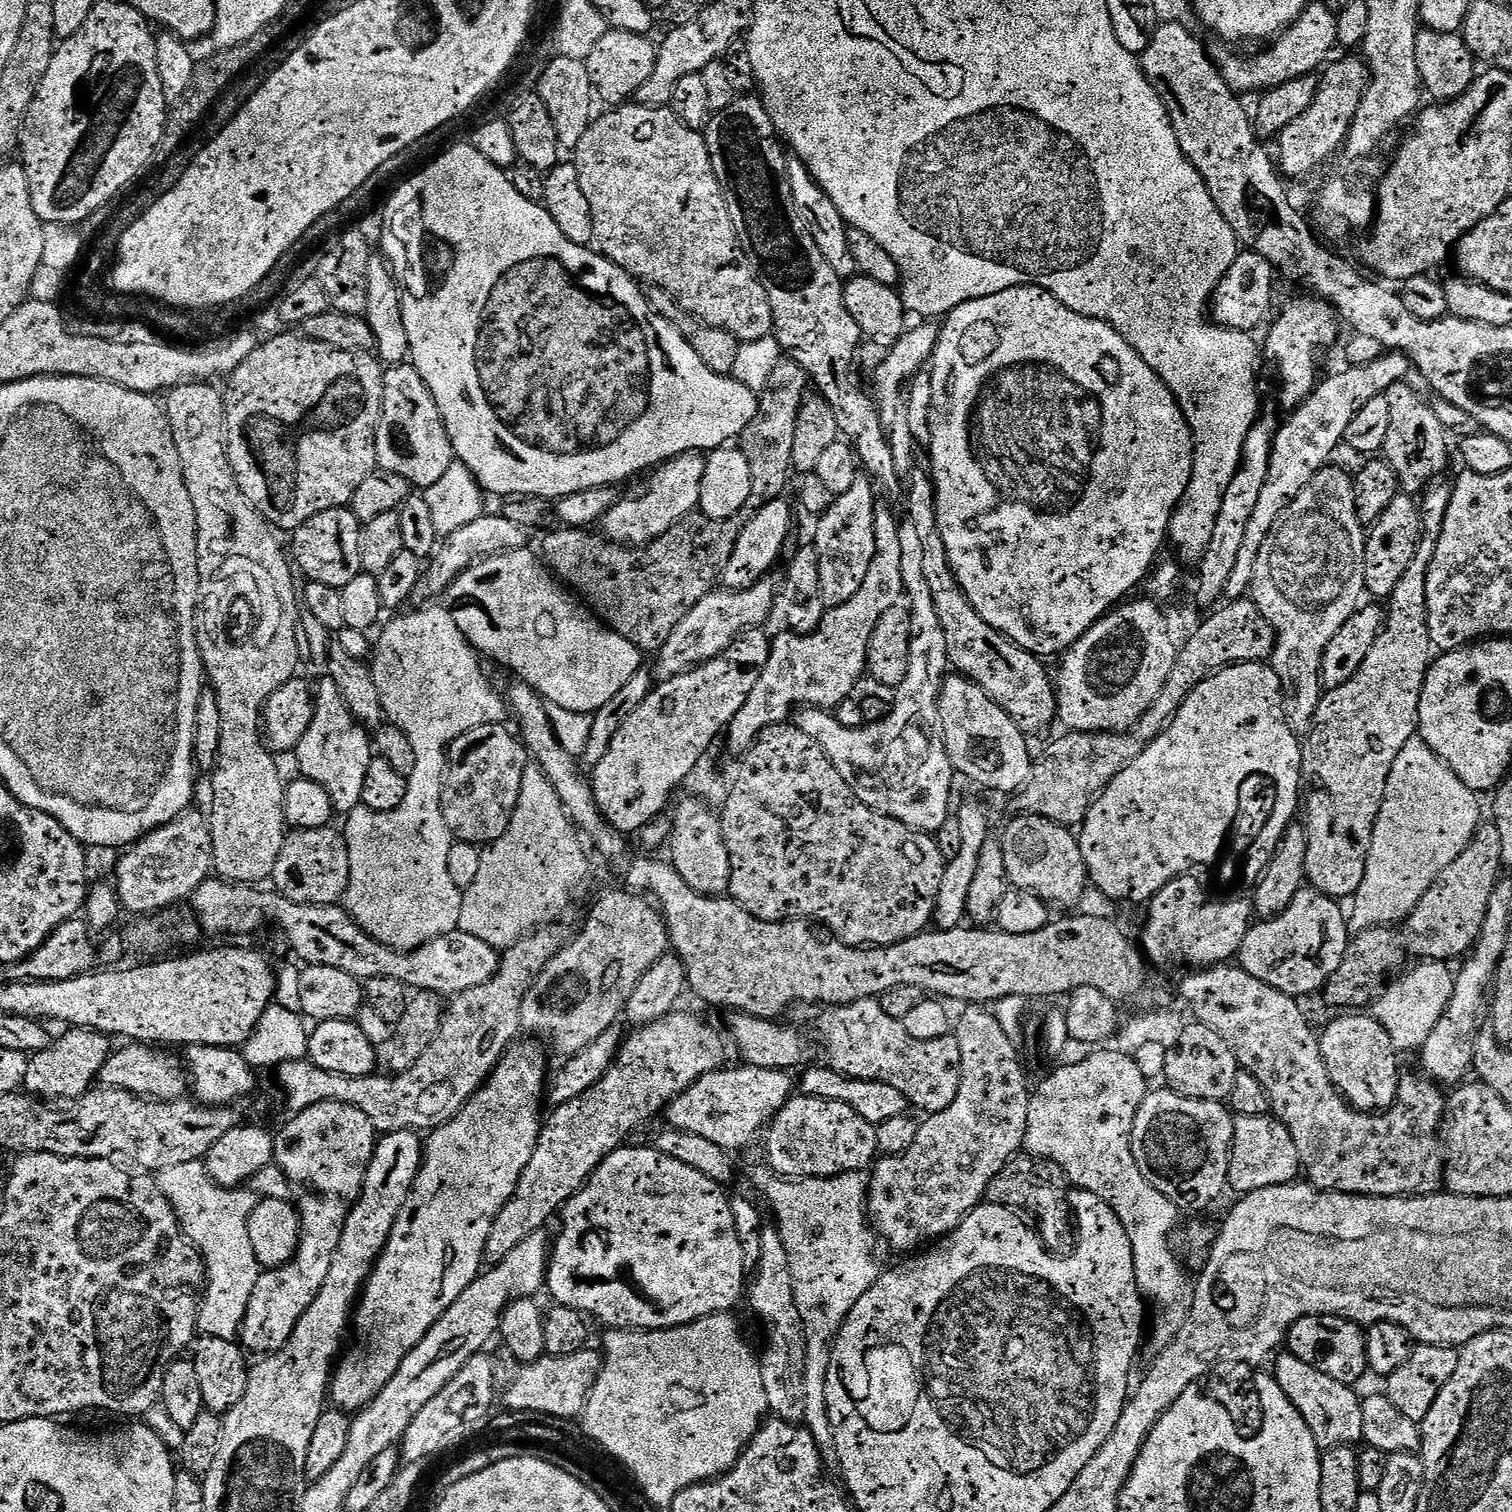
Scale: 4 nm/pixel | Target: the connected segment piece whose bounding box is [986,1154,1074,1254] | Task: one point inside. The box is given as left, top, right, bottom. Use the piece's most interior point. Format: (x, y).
(1027, 1183)

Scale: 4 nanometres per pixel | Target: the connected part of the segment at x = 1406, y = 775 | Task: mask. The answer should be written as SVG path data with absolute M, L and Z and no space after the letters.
M1414 738L1402 746L1402 754L1394 758L1394 766L1390 770L1390 778L1386 786L1384 801L1378 814L1378 822L1374 830L1374 842L1370 846L1370 854L1366 862L1366 874L1362 878L1362 886L1356 891L1352 912L1350 908L1350 924L1356 932L1365 932L1367 928L1392 926L1407 920L1418 906L1422 894L1430 890L1430 886L1466 850L1472 835L1482 823L1480 804L1477 793L1464 785L1453 772L1442 763L1430 750L1426 741Z

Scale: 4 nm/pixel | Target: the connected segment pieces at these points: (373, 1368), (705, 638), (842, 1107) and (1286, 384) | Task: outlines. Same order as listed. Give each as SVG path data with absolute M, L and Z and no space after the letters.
M517 1043L515 1046L509 1047L504 1057L497 1062L496 1068L488 1078L488 1083L478 1089L477 1092L468 1099L464 1104L463 1110L460 1111L451 1122L443 1124L441 1128L435 1129L435 1131L427 1137L429 1140L426 1140L426 1156L430 1164L432 1160L432 1168L436 1171L432 1176L432 1184L436 1187L436 1193L417 1210L416 1217L412 1220L412 1229L408 1232L408 1240L404 1240L403 1223L398 1222L392 1227L392 1237L388 1239L388 1244L385 1246L384 1252L380 1255L379 1260L377 1260L375 1268L372 1269L372 1274L369 1276L367 1284L364 1285L364 1291L358 1301L358 1307L354 1312L354 1336L356 1332L356 1345L349 1350L348 1357L346 1357L346 1352L343 1359L335 1365L330 1381L330 1400L335 1407L341 1410L363 1410L367 1408L370 1401L382 1390L382 1386L386 1386L386 1382L390 1382L390 1378L394 1378L398 1366L402 1366L402 1358L406 1358L406 1354L410 1354L410 1350L414 1346L418 1346L418 1342L422 1342L422 1338L438 1322L440 1315L446 1310L450 1310L450 1306L454 1306L454 1302L462 1294L462 1290L469 1288L472 1283L475 1282L476 1277L481 1275L482 1268L480 1268L480 1263L483 1265L486 1260L488 1235L492 1232L492 1221L496 1219L496 1215L503 1210L509 1200L515 1196L516 1184L522 1178L522 1174L526 1170L536 1150L536 1144L540 1141L540 1132L542 1129L542 1116L540 1120L540 1099L542 1099L543 1096L545 1099L546 1096L546 1077L549 1075L548 1060L544 1057L545 1049L541 1047L539 1043L528 1043L532 1044Z
M765 578L744 591L716 590L702 598L702 602L698 602L698 606L694 606L690 614L682 618L682 622L678 622L674 634L670 634L670 638L660 648L655 657L655 679L663 682L676 676L684 676L692 669L719 656L731 646L732 641L737 639L741 632L763 625L763 620L768 615L773 615L774 601L778 593L770 581L771 579Z
M793 1095L766 1129L767 1163L777 1177L790 1180L830 1178L873 1167L878 1156L877 1125L866 1122L850 1106L822 1098Z
M1303 294L1297 300L1292 300L1280 312L1276 321L1271 321L1272 329L1268 332L1264 344L1262 340L1262 356L1270 363L1276 364L1280 371L1280 400L1295 410L1300 403L1311 394L1318 383L1316 367L1320 364L1320 355L1340 336L1341 321L1336 315L1336 309L1325 300L1312 294Z

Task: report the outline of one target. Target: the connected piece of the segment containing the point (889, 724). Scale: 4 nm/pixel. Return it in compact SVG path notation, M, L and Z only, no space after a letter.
M901 523L898 543L902 550L902 586L912 641L906 678L895 689L896 701L891 701L888 715L865 723L865 728L843 728L828 717L831 715L804 706L795 713L794 724L819 744L852 793L871 812L897 820L917 834L936 834L932 832L938 831L948 820L954 777L940 725L940 685L950 668L946 634L942 622L938 622L938 610L934 610L934 598L926 582L918 526Z

